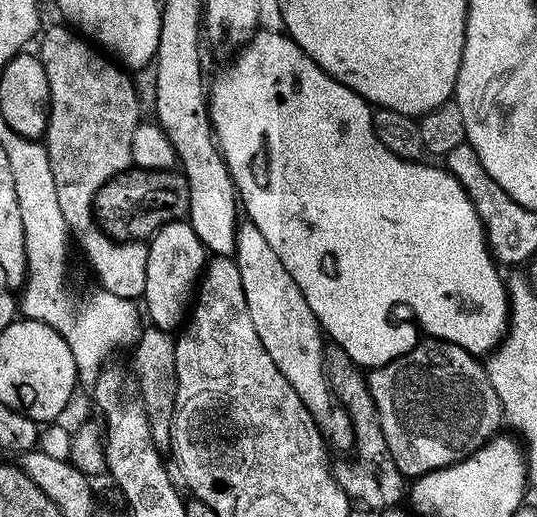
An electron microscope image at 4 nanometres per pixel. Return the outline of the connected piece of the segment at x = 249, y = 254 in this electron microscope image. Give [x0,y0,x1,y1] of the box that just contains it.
[234,219,354,449]

